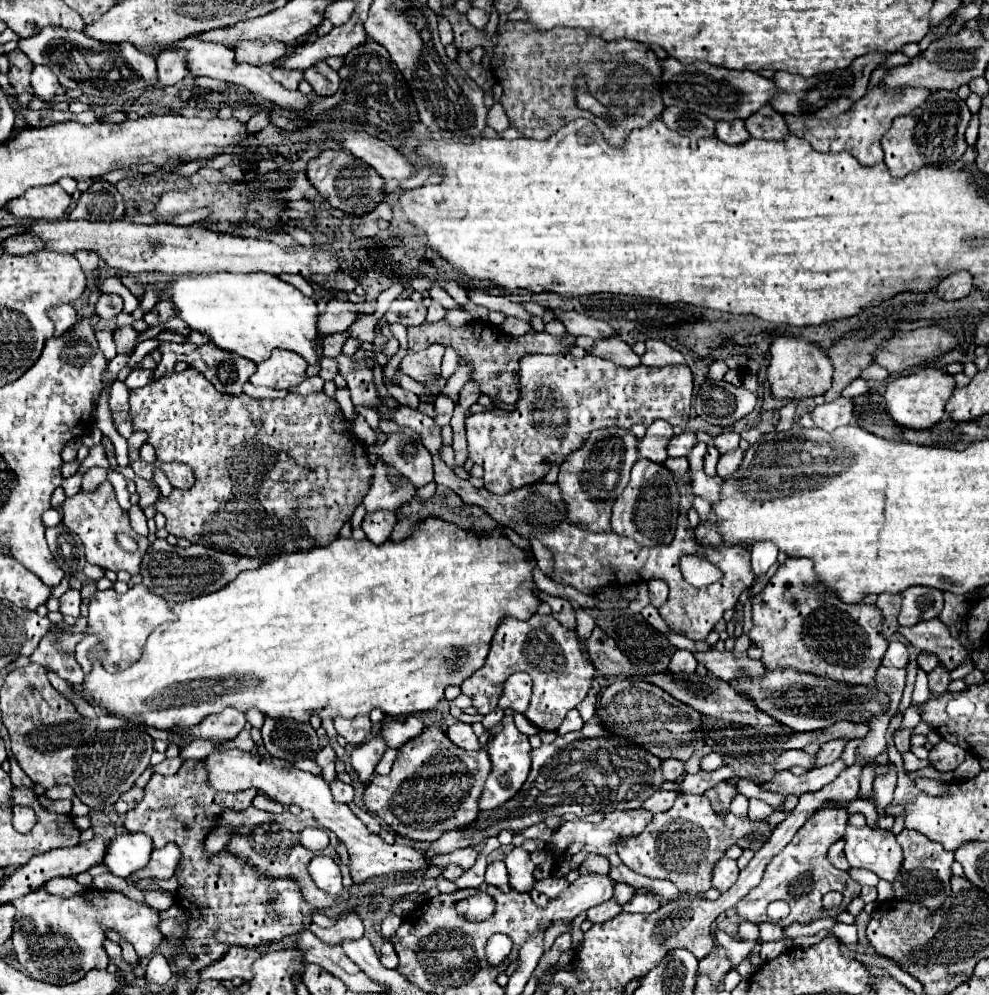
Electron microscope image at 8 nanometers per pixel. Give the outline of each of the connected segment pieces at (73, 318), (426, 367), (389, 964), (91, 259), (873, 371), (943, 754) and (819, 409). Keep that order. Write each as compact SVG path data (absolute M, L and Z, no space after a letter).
M61 304L49 310L49 318L55 324L55 336L63 336L69 328L73 328L79 320L75 308L71 304Z
M433 344L421 352L413 352L407 348L407 352L399 364L399 370L403 370L403 374L411 376L417 382L425 382L429 370L439 374L441 358L443 358L443 346L439 346L439 344Z
M385 941L381 946L380 952L381 958L379 959L381 964L383 964L383 966L385 966L387 969L396 969L399 959L393 945L390 942Z
M80 250L79 252L77 252L77 254L75 254L75 258L77 258L77 260L79 260L79 264L83 266L83 270L85 270L87 278L91 280L91 278L93 278L93 276L91 276L91 270L99 266L99 258L95 256L95 252Z
M869 364L869 366L861 372L861 378L865 378L865 380L877 380L877 382L887 380L887 376L889 376L889 372L887 372L885 368L881 368L879 364Z
M941 740L937 746L933 746L933 750L929 752L929 760L931 764L941 770L941 772L947 772L947 770L955 770L963 758L967 756L967 752L963 748L957 748L955 744L949 744L945 740Z
M839 396L837 400L833 400L829 404L815 406L811 416L813 416L813 422L827 432L831 432L833 428L839 428L839 426L847 426L853 422L853 398Z

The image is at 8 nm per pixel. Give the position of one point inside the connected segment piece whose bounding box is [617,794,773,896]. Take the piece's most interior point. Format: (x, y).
(682, 845)

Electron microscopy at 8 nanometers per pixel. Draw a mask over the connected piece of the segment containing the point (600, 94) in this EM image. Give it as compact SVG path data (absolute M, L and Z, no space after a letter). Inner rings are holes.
M505 22L499 28L499 32L495 34L495 52L491 58L491 70L495 72L497 80L503 86L501 104L511 122L511 128L515 128L517 132L525 134L527 138L535 138L535 140L549 138L551 134L555 134L559 130L559 126L563 126L569 120L589 118L601 128L601 132L609 144L621 146L621 142L625 140L625 136L631 130L645 128L655 118L659 118L661 112L665 110L665 104L661 98L663 70L661 70L659 58L655 56L655 52L649 46L645 46L641 42L631 42L631 40L605 42L597 36L589 36L585 30L581 32L581 28L557 26L557 28L551 28L541 34L527 22ZM579 76L587 82L587 90L591 92L591 96L597 98L611 112L613 124L609 120L595 116L577 106L575 82Z

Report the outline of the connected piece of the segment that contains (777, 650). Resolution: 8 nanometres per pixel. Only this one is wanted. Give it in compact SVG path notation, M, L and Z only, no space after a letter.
M787 558L763 588L763 592L755 594L751 600L753 606L753 628L747 632L753 646L763 650L761 662L767 670L793 668L797 672L807 672L817 678L847 682L847 684L871 684L875 682L877 668L881 666L881 658L887 650L887 640L881 632L881 612L877 606L869 606L865 602L843 604L837 596L829 594L818 586L818 579L813 564L807 558Z

